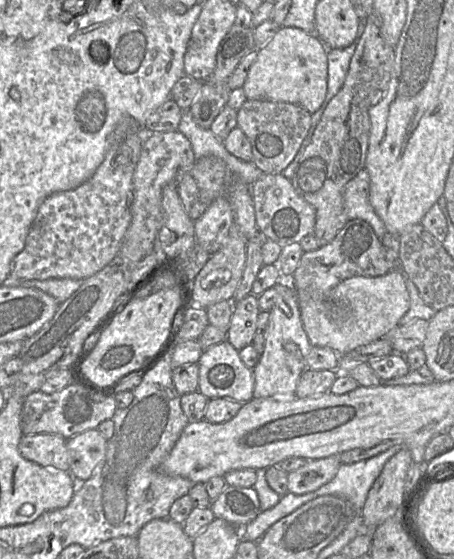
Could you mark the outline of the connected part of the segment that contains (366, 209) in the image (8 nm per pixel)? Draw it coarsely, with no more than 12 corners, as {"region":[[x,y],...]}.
{"region":[[362,169],[344,188],[349,220],[368,222],[381,240],[385,224],[369,201],[370,177]]}

